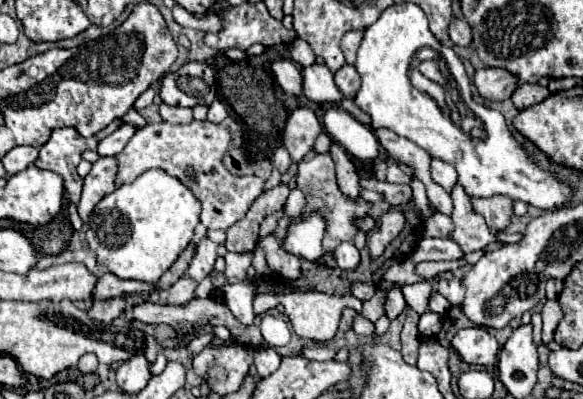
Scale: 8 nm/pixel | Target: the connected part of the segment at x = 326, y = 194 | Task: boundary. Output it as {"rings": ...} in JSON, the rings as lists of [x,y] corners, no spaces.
{"rings":[[[316,154],[310,162],[300,162],[298,164],[298,176],[296,176],[296,186],[298,190],[304,192],[306,196],[306,206],[304,212],[314,212],[320,210],[324,220],[326,220],[326,238],[324,238],[324,255],[315,261],[318,265],[325,265],[332,260],[332,254],[336,250],[336,246],[340,242],[352,242],[356,236],[356,226],[354,220],[360,218],[360,214],[368,214],[370,210],[370,202],[364,202],[362,198],[358,198],[358,202],[348,202],[348,198],[344,198],[336,186],[336,176],[334,176],[334,166],[332,166],[332,158],[330,154]]]}

